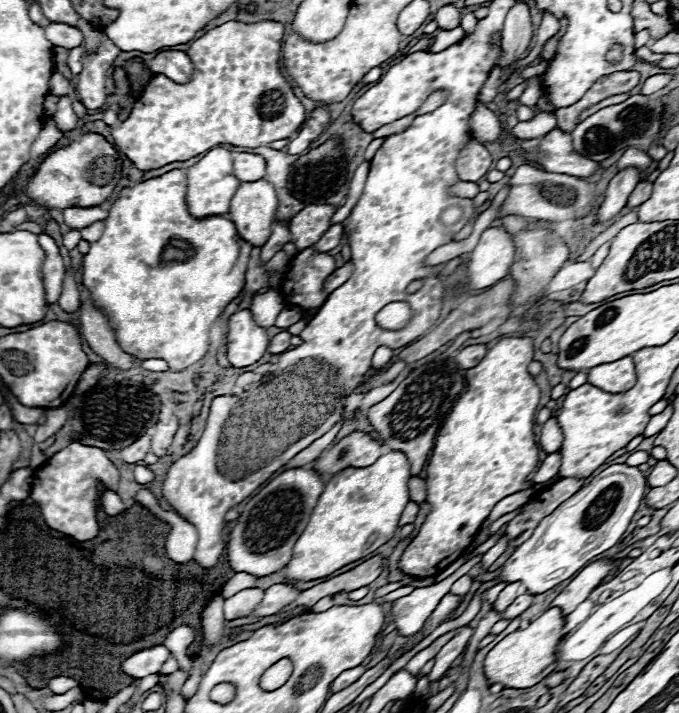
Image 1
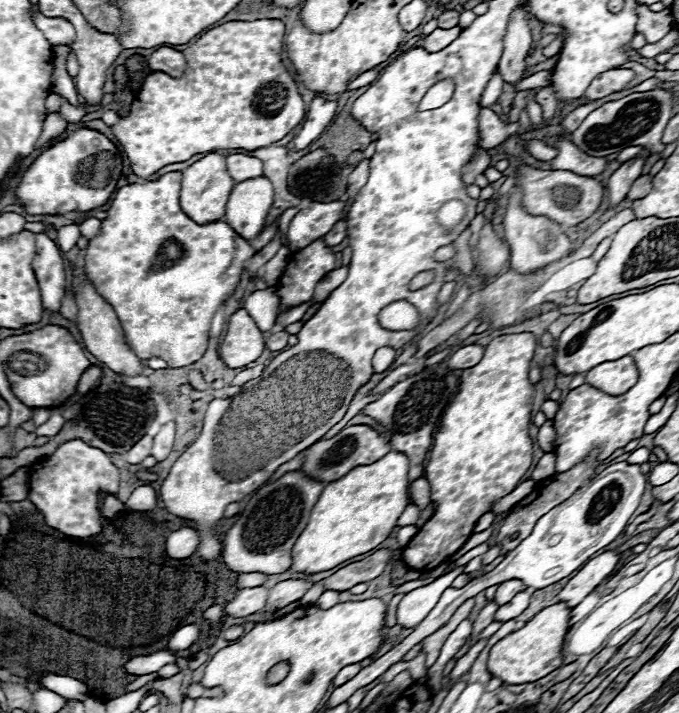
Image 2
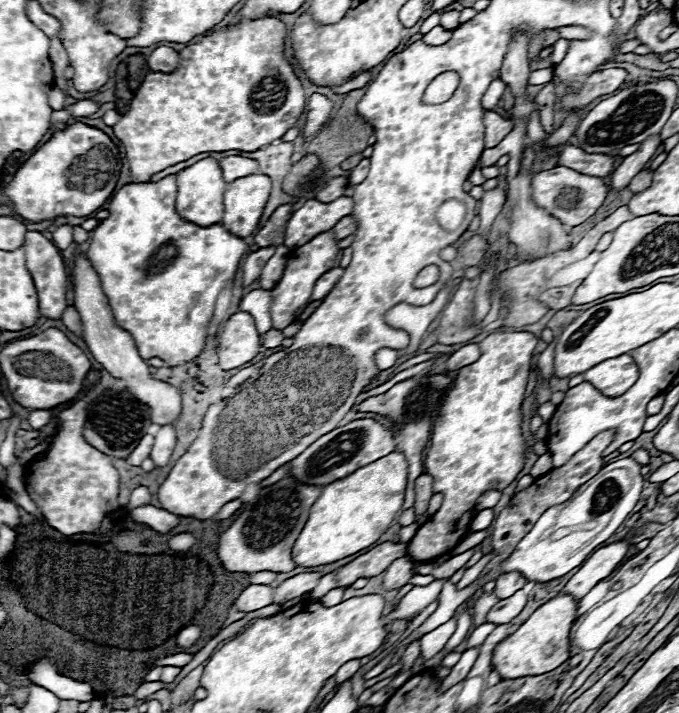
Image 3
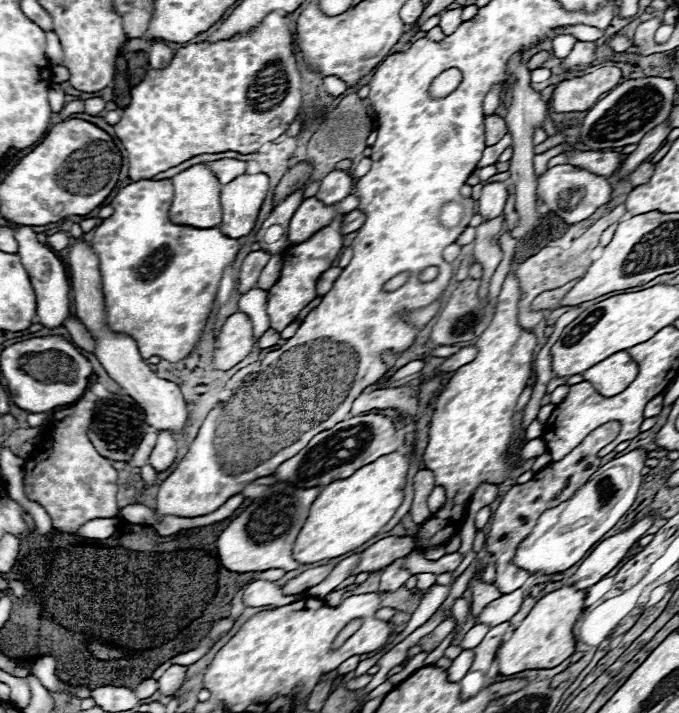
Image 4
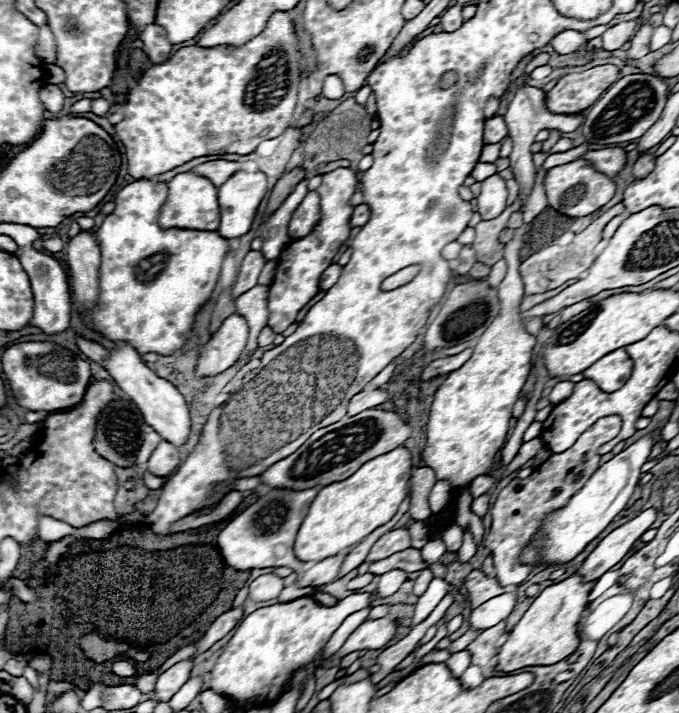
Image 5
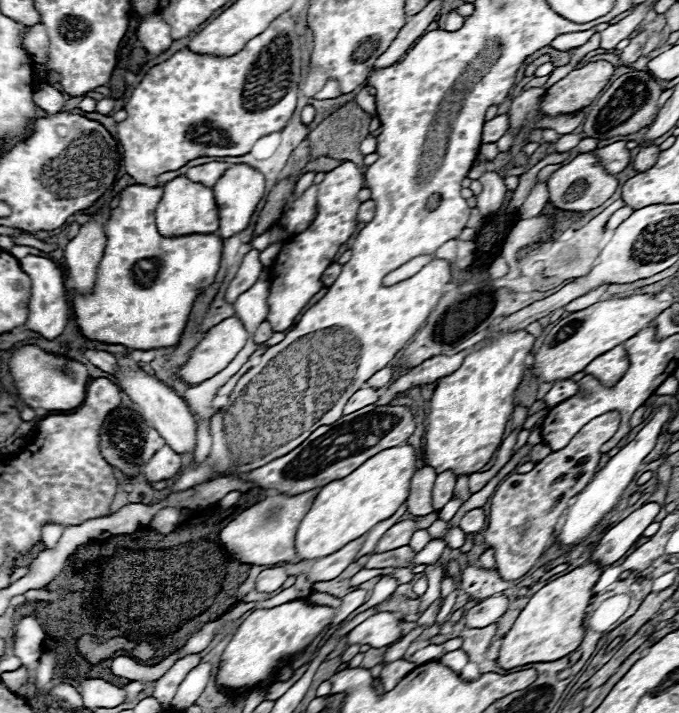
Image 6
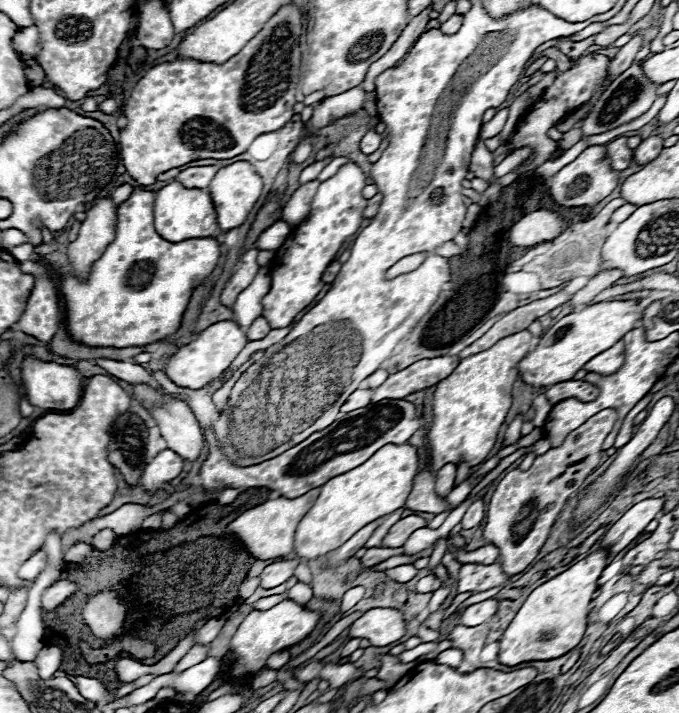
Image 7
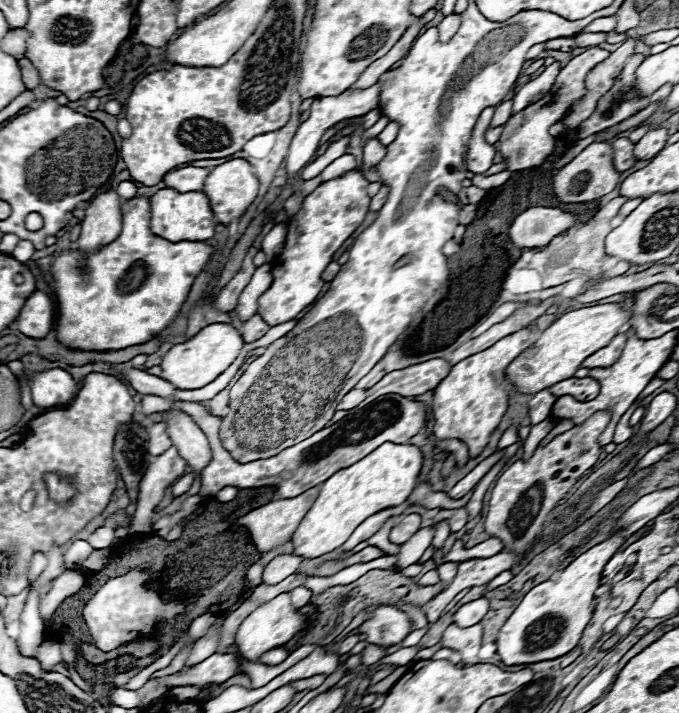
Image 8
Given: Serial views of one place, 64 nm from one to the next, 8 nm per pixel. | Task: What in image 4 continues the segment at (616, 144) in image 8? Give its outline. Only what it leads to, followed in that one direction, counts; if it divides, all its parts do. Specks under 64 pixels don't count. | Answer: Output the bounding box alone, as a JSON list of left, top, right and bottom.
[566,148,622,176]

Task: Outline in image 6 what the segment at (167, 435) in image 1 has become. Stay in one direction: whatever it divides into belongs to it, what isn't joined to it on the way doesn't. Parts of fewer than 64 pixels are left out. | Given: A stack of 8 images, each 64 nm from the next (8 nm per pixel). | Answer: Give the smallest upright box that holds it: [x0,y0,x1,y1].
[144,444,182,482]

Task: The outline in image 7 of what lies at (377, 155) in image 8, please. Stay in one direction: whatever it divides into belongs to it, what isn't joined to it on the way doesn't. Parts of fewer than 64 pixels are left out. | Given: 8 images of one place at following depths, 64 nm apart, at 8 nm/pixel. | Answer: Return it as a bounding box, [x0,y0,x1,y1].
[360,128,382,155]

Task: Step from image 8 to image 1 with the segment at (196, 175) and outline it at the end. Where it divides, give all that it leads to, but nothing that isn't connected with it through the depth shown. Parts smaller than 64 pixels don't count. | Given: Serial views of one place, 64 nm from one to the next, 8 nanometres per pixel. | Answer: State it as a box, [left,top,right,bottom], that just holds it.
[234,152,266,182]

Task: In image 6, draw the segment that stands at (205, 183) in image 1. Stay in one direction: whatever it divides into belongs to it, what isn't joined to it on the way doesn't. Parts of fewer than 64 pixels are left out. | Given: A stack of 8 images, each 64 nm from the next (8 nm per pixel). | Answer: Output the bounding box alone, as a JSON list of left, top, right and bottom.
[156,176,218,236]

